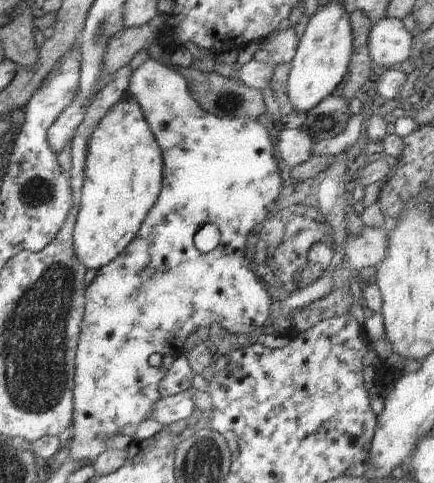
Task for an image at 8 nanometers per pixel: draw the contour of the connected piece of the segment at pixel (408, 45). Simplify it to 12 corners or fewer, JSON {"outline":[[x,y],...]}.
{"outline":[[385,17],[368,48],[377,73],[409,59],[414,38],[403,20]]}

